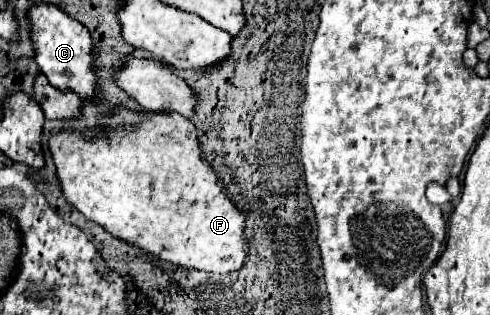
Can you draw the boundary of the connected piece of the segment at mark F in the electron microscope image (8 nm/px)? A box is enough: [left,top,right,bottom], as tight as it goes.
[50,107,246,273]

